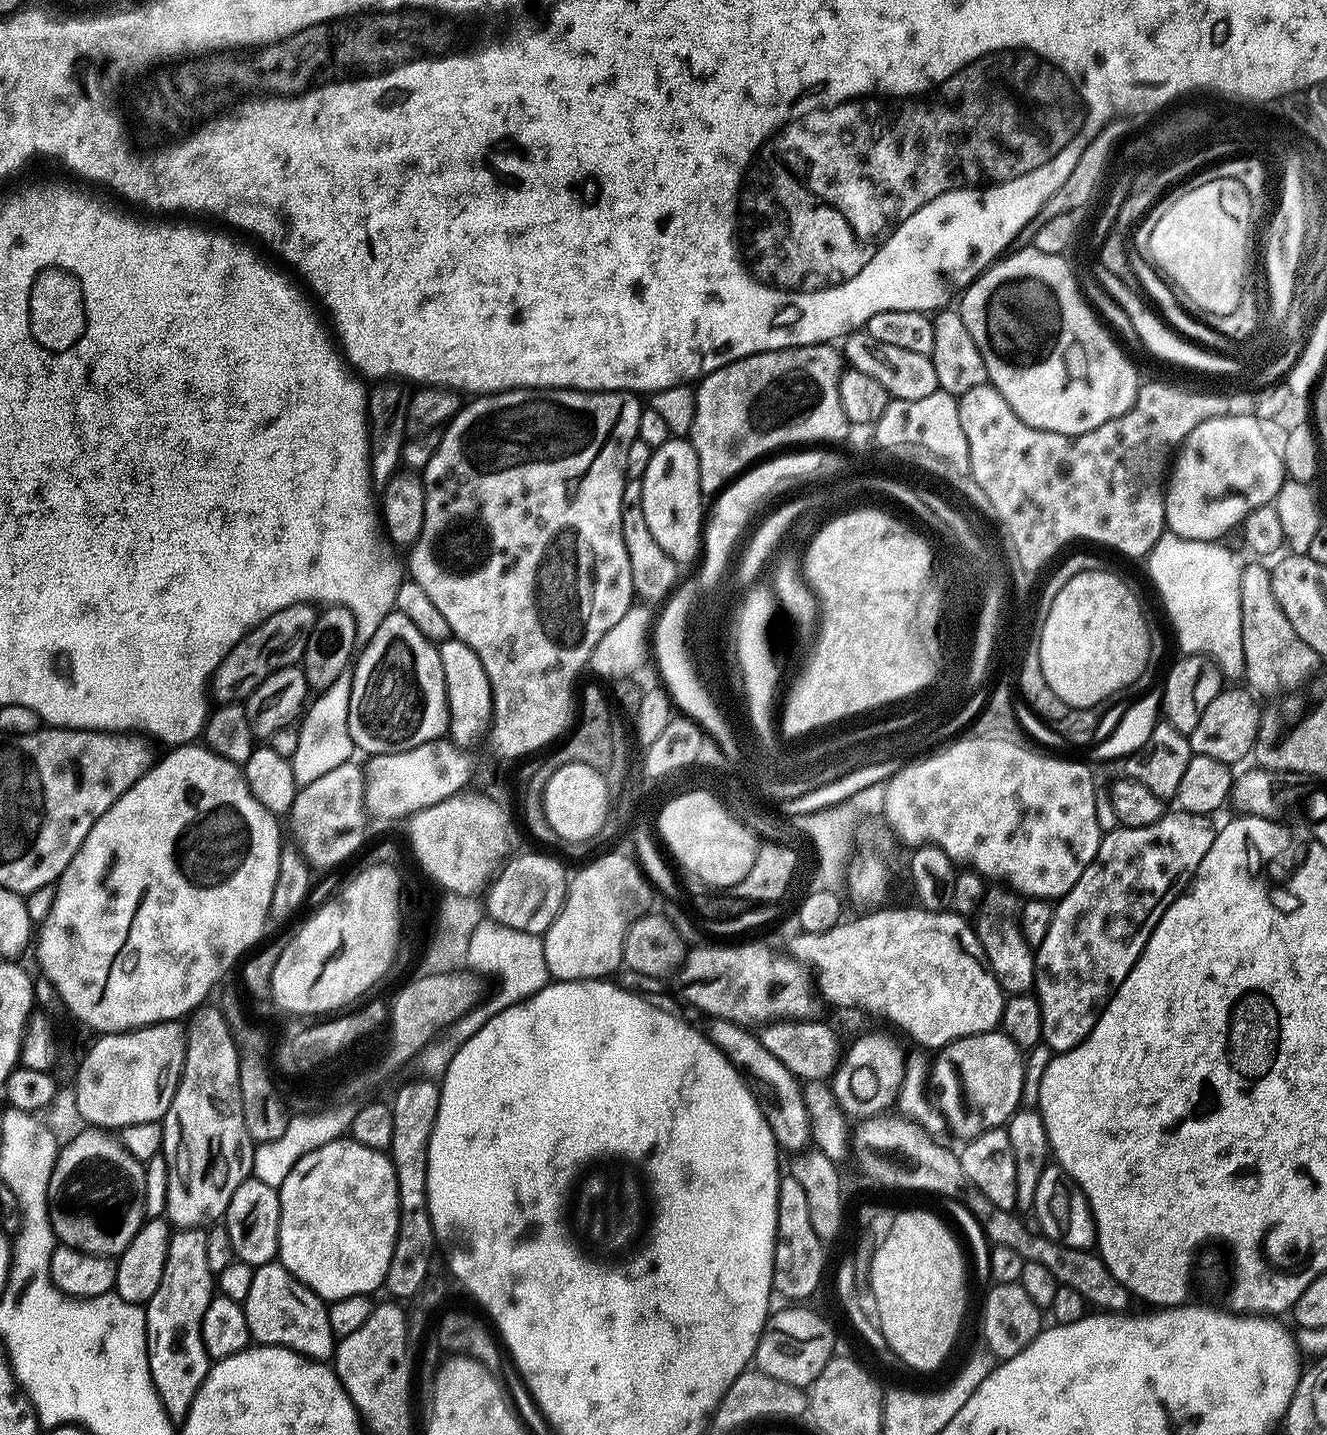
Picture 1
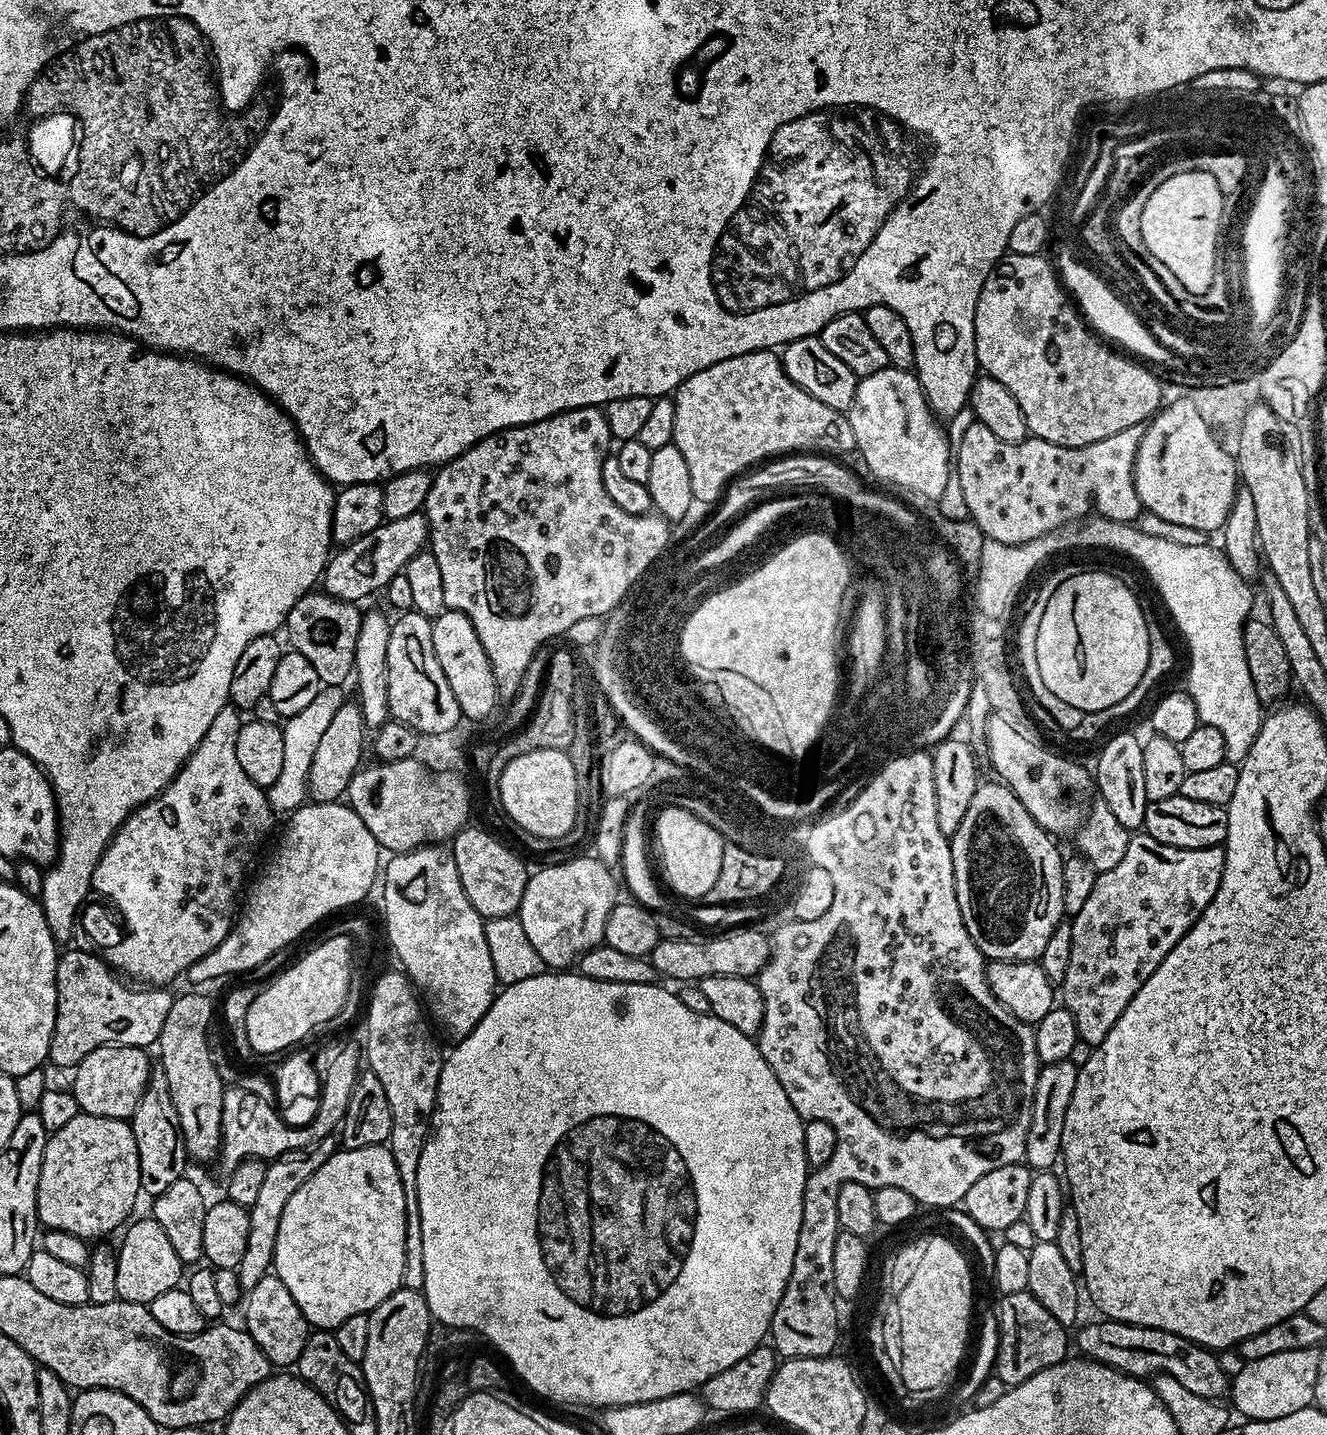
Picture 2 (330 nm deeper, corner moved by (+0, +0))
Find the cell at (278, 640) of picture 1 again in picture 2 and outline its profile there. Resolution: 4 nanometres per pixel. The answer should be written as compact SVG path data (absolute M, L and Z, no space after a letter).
M423 511L406 514L406 518L385 519L362 538L343 545L331 553L322 577L323 591L339 600L361 602L376 591L387 589L403 573L410 558L425 551L429 543L428 517Z

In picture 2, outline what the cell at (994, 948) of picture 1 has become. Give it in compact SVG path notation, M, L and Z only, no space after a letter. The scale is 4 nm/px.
M981 783L966 814L962 814L962 826L950 837L954 882L958 894L958 910L962 910L962 922L974 938L978 950L989 961L1031 960L1039 961L1050 934L1062 922L1062 866L1065 857L1056 849L1057 841L1030 818L1026 806L1018 802L1007 784Z

